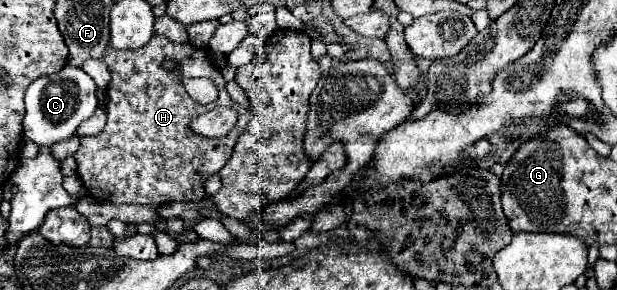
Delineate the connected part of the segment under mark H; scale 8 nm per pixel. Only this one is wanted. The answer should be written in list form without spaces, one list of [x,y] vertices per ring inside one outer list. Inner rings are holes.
[[[153,35],[151,41],[139,49],[113,51],[109,47],[103,61],[107,63],[107,69],[111,73],[111,81],[107,85],[107,105],[105,105],[107,123],[99,135],[79,137],[81,145],[79,145],[77,153],[73,155],[77,161],[77,175],[81,177],[89,195],[99,199],[99,201],[137,203],[137,205],[149,205],[153,209],[157,209],[159,205],[165,205],[165,203],[173,203],[173,201],[201,201],[201,199],[205,199],[205,191],[203,191],[205,179],[209,179],[213,173],[219,173],[221,167],[225,167],[225,163],[229,161],[229,157],[233,153],[237,137],[245,131],[247,123],[253,119],[249,109],[235,105],[231,101],[231,97],[227,95],[225,79],[223,79],[221,71],[215,67],[213,53],[209,51],[209,47],[195,47],[191,43],[173,43],[167,37]],[[165,57],[175,59],[179,63],[179,71],[167,73],[161,67]],[[189,77],[211,79],[219,91],[217,101],[213,101],[209,105],[201,105],[195,99],[191,99],[181,83],[181,79],[189,79]],[[221,105],[233,107],[239,113],[239,121],[227,137],[205,139],[205,137],[197,137],[193,131],[189,131],[189,121],[193,117],[207,113],[207,111],[221,107]]]

